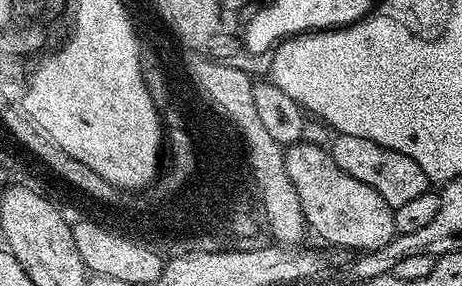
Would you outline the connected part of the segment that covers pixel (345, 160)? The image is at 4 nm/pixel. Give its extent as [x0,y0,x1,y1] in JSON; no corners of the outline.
[328,131,431,210]

